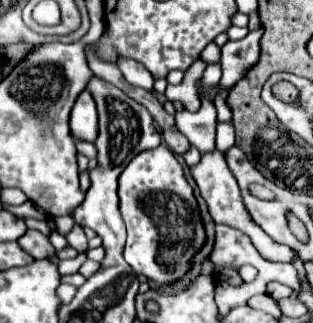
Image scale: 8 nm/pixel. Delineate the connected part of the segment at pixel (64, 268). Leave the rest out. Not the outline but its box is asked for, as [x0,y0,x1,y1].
[58,252,87,276]

